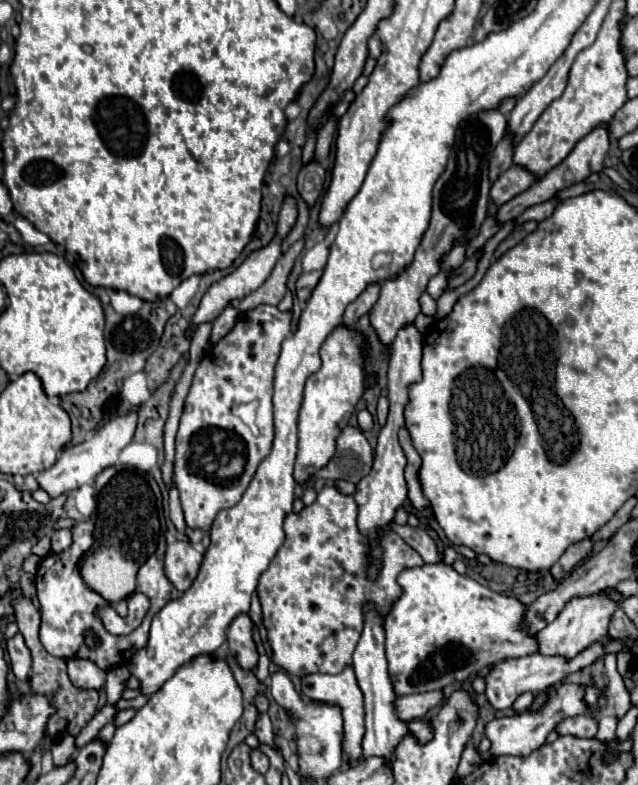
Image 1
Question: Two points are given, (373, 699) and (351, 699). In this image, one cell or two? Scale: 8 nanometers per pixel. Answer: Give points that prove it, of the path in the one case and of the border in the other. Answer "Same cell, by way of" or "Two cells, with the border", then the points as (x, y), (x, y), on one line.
Two cells, with the border (351, 667), (354, 669), (358, 686), (364, 697), (365, 732), (364, 737), (361, 739), (362, 759)

